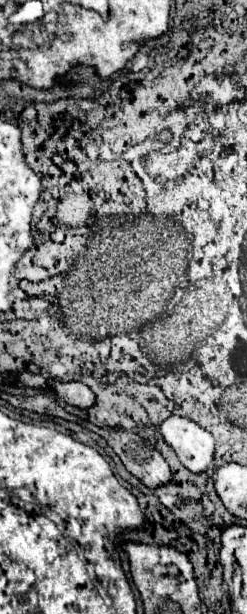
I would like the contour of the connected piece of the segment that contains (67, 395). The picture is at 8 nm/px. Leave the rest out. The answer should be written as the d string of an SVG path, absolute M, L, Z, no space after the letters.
M48 381L48 385L58 393L58 397L62 397L66 403L70 403L74 407L88 409L96 403L96 395L84 383L78 383L78 381L70 381L70 383Z

